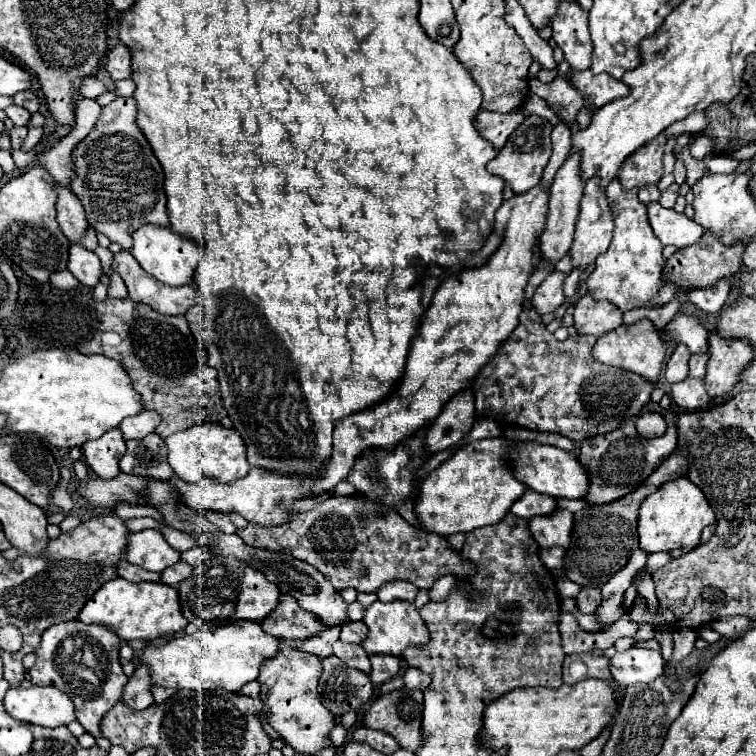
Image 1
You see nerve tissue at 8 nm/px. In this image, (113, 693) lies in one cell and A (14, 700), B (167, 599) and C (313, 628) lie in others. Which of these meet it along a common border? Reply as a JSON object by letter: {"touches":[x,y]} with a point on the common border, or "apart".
{"A":{"touches":[63,693]},"B":{"touches":[101,625]},"C":"apart"}

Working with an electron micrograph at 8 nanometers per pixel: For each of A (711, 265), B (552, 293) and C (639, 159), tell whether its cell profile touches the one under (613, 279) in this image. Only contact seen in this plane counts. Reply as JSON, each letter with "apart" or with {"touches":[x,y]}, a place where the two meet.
{"A":{"touches":[662,272]},"B":"apart","C":{"touches":[624,187]}}

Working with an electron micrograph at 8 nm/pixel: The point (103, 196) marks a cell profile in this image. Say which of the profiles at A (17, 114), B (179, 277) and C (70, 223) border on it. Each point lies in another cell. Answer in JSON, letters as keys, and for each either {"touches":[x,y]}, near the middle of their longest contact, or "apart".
{"A":"apart","B":{"touches":[141,226]},"C":{"touches":[81,205]}}

